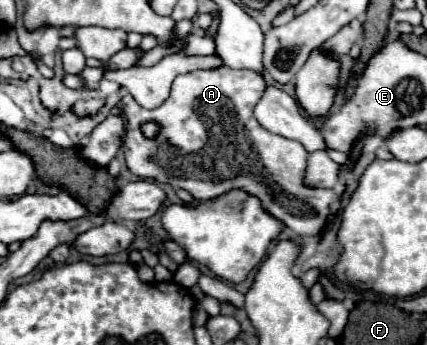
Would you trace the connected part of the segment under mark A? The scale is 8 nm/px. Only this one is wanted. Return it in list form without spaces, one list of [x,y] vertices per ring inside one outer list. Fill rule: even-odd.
[[[218,67],[210,71],[190,71],[178,75],[172,83],[170,97],[156,109],[148,111],[136,103],[130,93],[122,97],[122,109],[126,119],[124,133],[124,157],[128,169],[140,179],[152,179],[160,183],[168,183],[180,189],[186,189],[194,199],[214,199],[214,195],[222,195],[222,191],[230,191],[234,187],[246,187],[246,191],[254,191],[266,203],[266,209],[276,219],[282,219],[286,227],[296,231],[302,237],[318,235],[326,223],[328,213],[336,209],[338,197],[332,189],[310,189],[302,183],[302,171],[306,169],[308,151],[302,143],[274,135],[266,131],[252,115],[254,105],[264,95],[266,83],[254,71],[240,71],[230,67]],[[142,123],[156,123],[160,129],[156,137],[148,139],[142,135]]]

